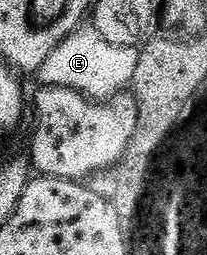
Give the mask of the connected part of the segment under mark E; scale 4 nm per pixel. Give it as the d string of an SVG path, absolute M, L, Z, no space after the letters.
M81 29L75 31L70 37L66 37L46 57L38 72L38 81L40 87L65 87L74 89L78 93L88 96L97 101L111 101L121 94L131 84L134 77L134 69L138 69L139 50L136 47L115 47L109 41L104 41L102 37L93 29Z

